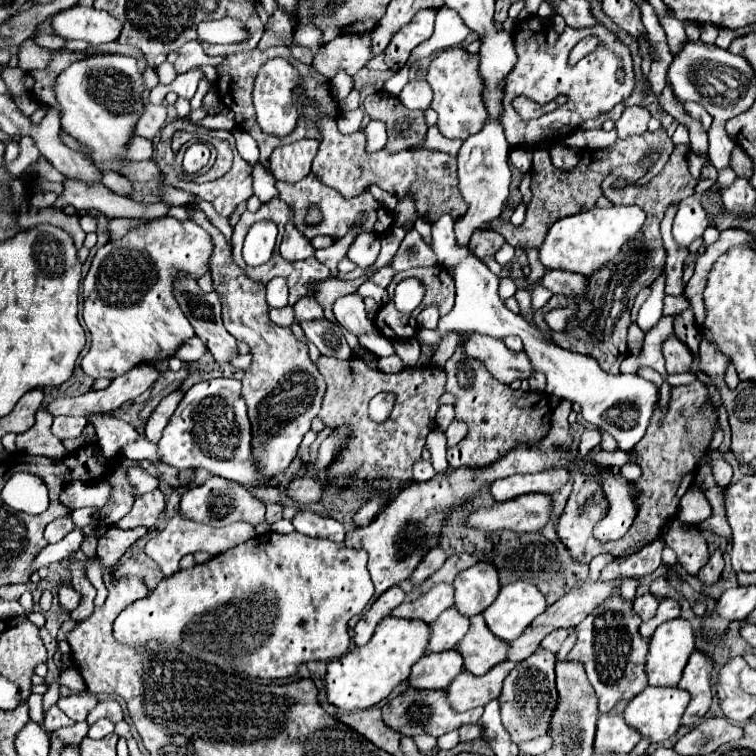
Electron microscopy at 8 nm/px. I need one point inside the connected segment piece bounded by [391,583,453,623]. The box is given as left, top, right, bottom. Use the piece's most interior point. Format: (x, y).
(428, 607)

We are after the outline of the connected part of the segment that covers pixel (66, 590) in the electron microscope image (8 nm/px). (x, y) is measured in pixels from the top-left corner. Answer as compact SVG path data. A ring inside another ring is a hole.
M61 583L59 585L59 607L63 613L71 613L73 609L77 609L81 601L81 595L67 583Z

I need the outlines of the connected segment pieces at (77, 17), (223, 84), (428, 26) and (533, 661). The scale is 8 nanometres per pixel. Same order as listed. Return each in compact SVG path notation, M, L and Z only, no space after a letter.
M75 5L53 17L53 31L63 39L81 39L89 45L103 45L119 39L123 23L107 11Z
M273 47L273 49L267 49L267 51L253 49L253 51L247 51L247 53L231 53L231 55L225 55L223 61L215 67L217 69L217 93L219 93L219 99L223 101L225 107L229 107L235 113L237 125L257 141L259 151L261 151L261 163L263 163L265 169L269 169L269 155L271 155L273 147L279 143L279 139L271 137L271 135L265 135L259 129L255 109L253 109L253 101L251 101L251 91L253 91L253 81L255 81L257 71L261 69L261 65L265 61L269 61L273 57L281 57L281 47Z
M423 9L411 19L411 23L407 23L403 29L397 31L397 35L393 35L393 39L389 41L389 45L385 49L385 61L387 61L389 69L399 71L407 63L411 51L419 43L423 43L431 37L435 15L437 15L435 9Z
M537 649L525 661L519 661L515 669L507 675L503 691L499 695L501 721L505 729L511 731L511 739L521 743L547 733L547 725L553 709L557 707L557 689L555 689L555 655L547 649Z

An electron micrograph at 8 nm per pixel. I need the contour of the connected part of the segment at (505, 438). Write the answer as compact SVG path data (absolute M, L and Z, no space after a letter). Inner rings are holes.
M457 331L457 335L459 335L459 345L451 355L451 359L445 363L447 393L455 397L455 405L453 405L455 417L469 425L469 435L455 447L447 449L447 461L451 469L455 467L481 469L493 465L509 449L521 443L527 443L529 447L537 445L551 427L551 409L547 395L533 391L525 393L521 389L513 391L509 385L491 377L491 373L483 367L483 363L467 357L467 353L463 351L467 333Z

